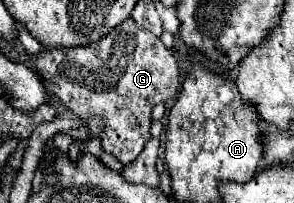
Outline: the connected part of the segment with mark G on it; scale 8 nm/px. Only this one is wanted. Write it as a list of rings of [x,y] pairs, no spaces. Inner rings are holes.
[[[129,17],[125,23],[117,25],[103,39],[69,49],[43,49],[37,55],[29,55],[33,65],[37,67],[45,87],[81,121],[103,121],[101,143],[103,149],[115,155],[123,165],[129,165],[143,151],[145,143],[151,139],[151,109],[167,99],[173,99],[179,89],[179,67],[171,49],[167,49],[159,37],[153,37],[147,29],[139,29],[137,23]]]

